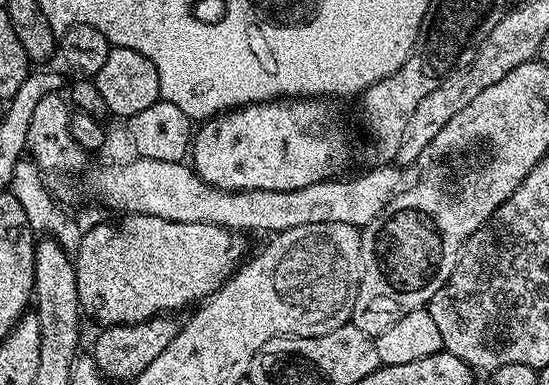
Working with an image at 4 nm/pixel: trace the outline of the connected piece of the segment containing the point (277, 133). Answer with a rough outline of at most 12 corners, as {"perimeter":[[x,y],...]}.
{"perimeter":[[324,99],[209,117],[190,164],[207,185],[298,191],[352,149]]}

